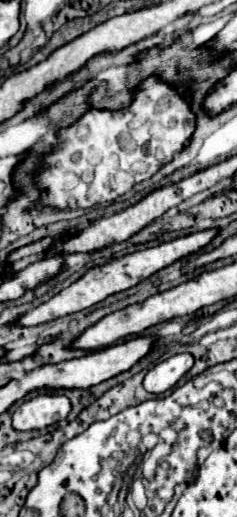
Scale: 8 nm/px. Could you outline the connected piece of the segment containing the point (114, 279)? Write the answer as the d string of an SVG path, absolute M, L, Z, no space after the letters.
M210 229L210 231L200 231L200 233L192 233L192 235L186 235L186 237L180 237L180 239L174 239L174 241L168 241L168 243L160 243L156 247L150 247L150 249L142 249L142 251L134 251L130 255L124 255L120 259L112 259L100 267L92 267L88 269L78 281L74 281L72 285L68 285L66 289L62 289L60 293L56 293L52 299L48 299L46 303L34 307L32 311L24 313L22 317L16 319L16 325L18 327L32 327L32 325L40 325L40 323L48 323L52 319L58 319L58 317L64 317L64 315L72 315L72 313L78 313L82 309L88 309L100 301L104 301L108 295L114 295L118 291L124 291L124 289L130 289L134 287L136 283L148 279L152 273L164 269L166 265L182 259L182 257L188 257L192 255L194 251L202 249L204 245L208 245L212 241L212 237L218 233L218 229Z

